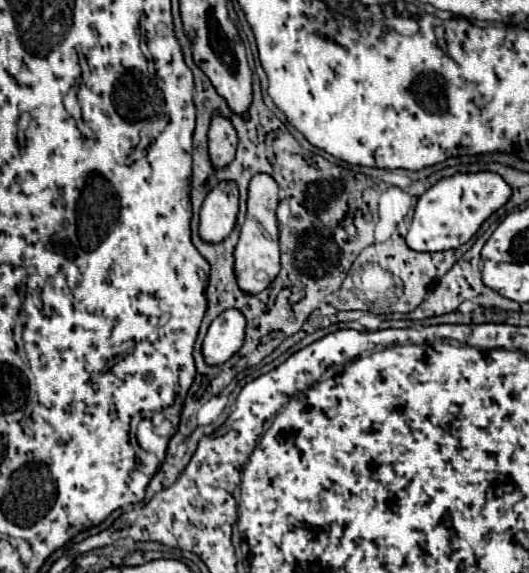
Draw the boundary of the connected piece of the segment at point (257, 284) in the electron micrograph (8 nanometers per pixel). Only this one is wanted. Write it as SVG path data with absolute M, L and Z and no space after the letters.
M257 174L249 184L247 214L239 232L239 242L235 246L235 278L239 290L247 294L263 292L279 274L279 230L275 222L275 210L279 204L279 186L269 174Z

